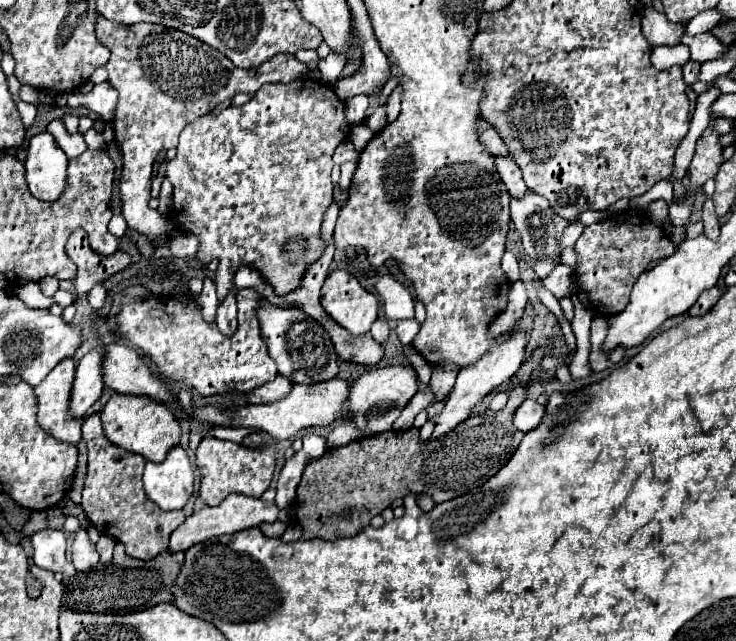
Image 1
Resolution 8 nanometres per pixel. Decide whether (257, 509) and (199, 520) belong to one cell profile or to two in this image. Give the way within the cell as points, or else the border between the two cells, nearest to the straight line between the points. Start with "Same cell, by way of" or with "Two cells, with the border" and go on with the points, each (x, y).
Same cell, by way of (242, 524)

